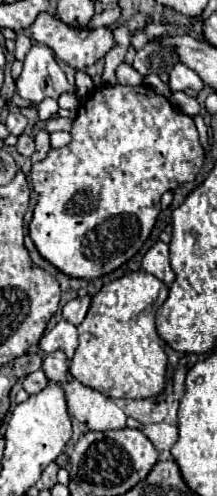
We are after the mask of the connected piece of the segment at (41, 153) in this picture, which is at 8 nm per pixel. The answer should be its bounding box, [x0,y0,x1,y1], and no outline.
[31,129,51,163]

